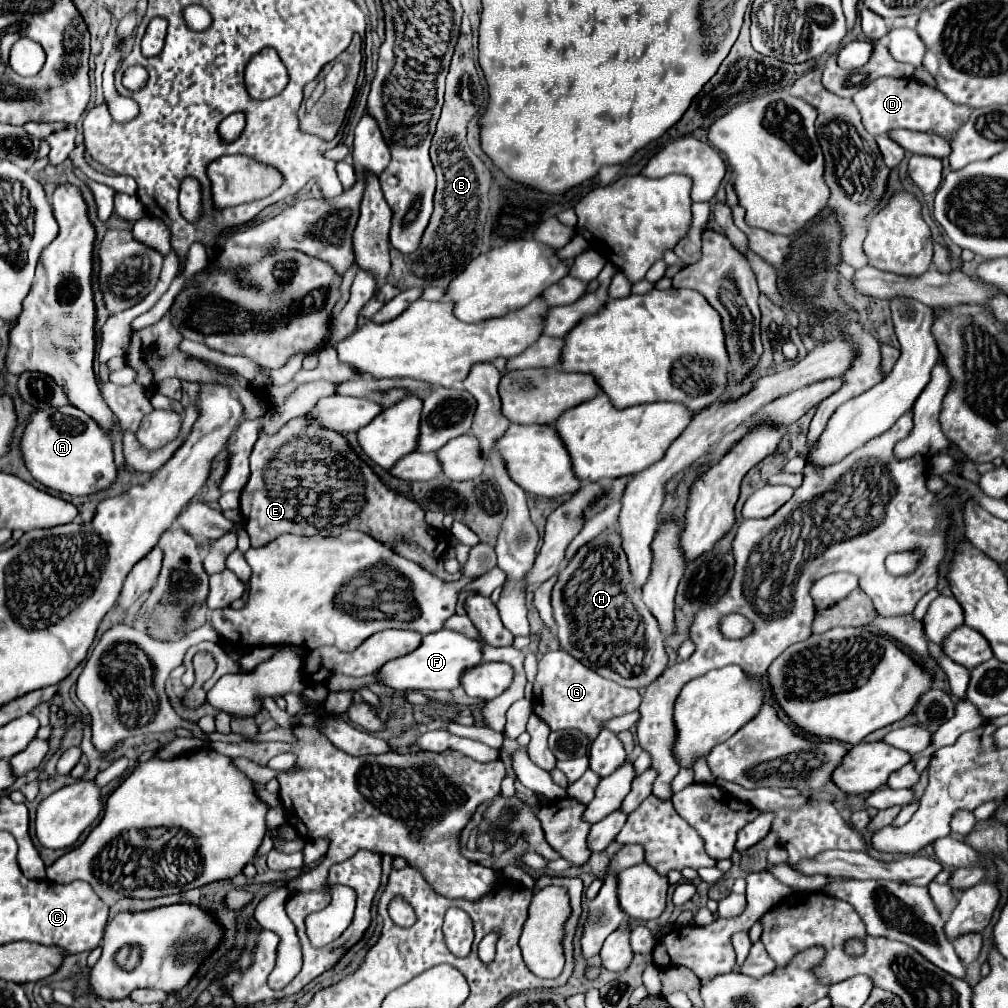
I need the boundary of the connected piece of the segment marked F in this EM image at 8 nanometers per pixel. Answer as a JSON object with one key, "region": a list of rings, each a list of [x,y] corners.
{"region":[[[439,630],[439,632],[423,636],[421,646],[417,650],[397,658],[397,660],[389,660],[385,666],[379,668],[379,672],[373,672],[373,674],[379,678],[379,686],[383,686],[395,694],[403,694],[407,690],[455,690],[459,686],[461,672],[479,662],[481,662],[481,642],[475,642],[453,630]]]}

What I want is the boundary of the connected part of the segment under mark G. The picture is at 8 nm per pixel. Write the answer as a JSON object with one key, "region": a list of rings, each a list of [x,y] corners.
{"region":[[[565,650],[547,652],[539,660],[539,672],[533,682],[533,712],[551,728],[551,732],[565,728],[579,728],[589,738],[595,738],[601,724],[613,716],[629,714],[641,704],[639,690],[625,688],[613,680],[597,676],[591,668],[585,668],[577,658]]]}

